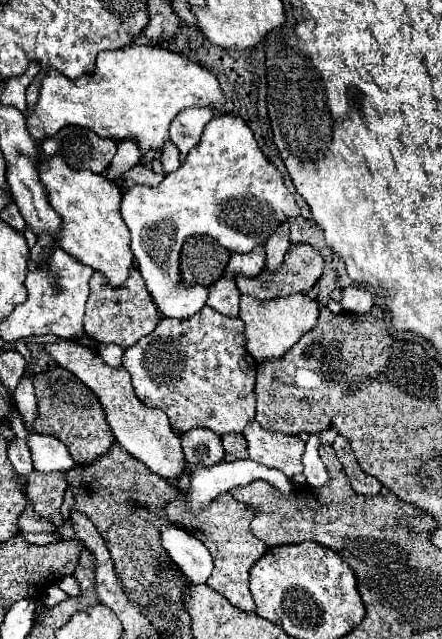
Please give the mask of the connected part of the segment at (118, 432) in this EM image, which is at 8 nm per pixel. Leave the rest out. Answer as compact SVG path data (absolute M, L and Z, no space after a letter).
M60 339L56 343L46 343L44 347L58 361L58 365L72 371L84 385L88 385L98 395L116 441L134 459L142 461L152 473L156 473L158 477L170 481L170 483L178 483L178 477L182 477L182 473L186 473L186 459L184 459L182 445L180 445L182 439L180 439L180 435L176 435L172 431L166 413L162 413L160 409L146 407L144 403L138 401L134 387L130 383L130 373L124 367L114 369L114 367L106 365L94 349L82 347L78 341Z

